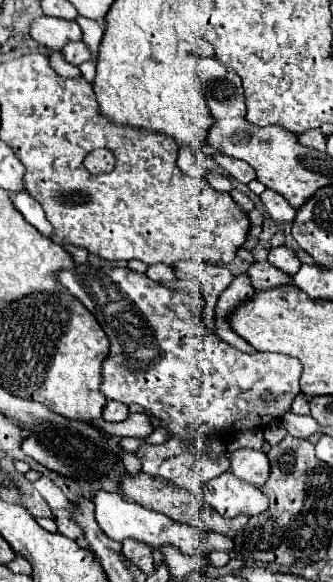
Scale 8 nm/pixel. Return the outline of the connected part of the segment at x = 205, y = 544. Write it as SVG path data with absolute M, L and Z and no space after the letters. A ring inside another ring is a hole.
M97 491L97 495L93 497L95 503L95 519L99 523L99 527L103 529L103 533L115 541L123 541L123 539L135 539L135 541L143 541L149 547L159 547L159 545L175 545L179 547L183 553L187 555L197 555L197 553L211 553L215 549L221 551L233 551L235 543L233 537L229 535L221 535L221 533L209 533L207 539L201 537L201 533L191 527L191 525L181 525L157 511L145 509L135 501L127 501L125 497L121 497L119 493L109 493L109 491Z

